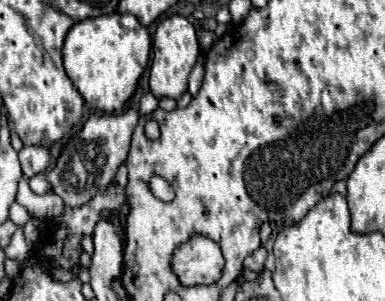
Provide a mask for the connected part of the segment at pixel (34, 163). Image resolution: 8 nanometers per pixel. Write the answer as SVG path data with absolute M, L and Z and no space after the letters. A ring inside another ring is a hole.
M22 147L22 151L18 153L18 159L24 175L34 177L36 173L42 173L50 167L52 153L48 147Z

